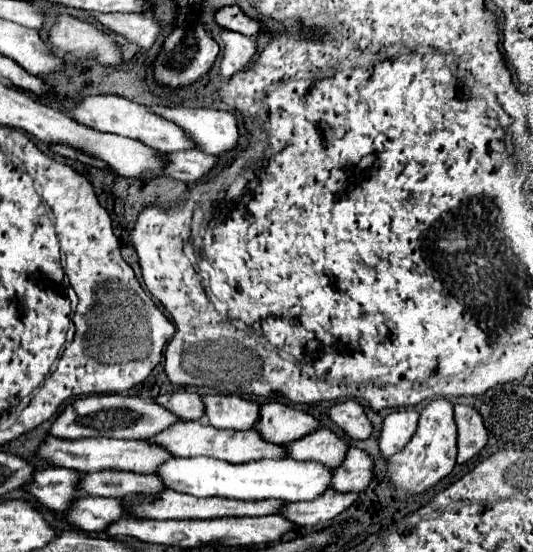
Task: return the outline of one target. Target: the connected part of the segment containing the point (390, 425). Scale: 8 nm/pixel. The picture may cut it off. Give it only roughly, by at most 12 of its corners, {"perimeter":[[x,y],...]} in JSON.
{"perimeter":[[396,410],[382,420],[378,450],[396,454],[416,432],[418,412]]}

